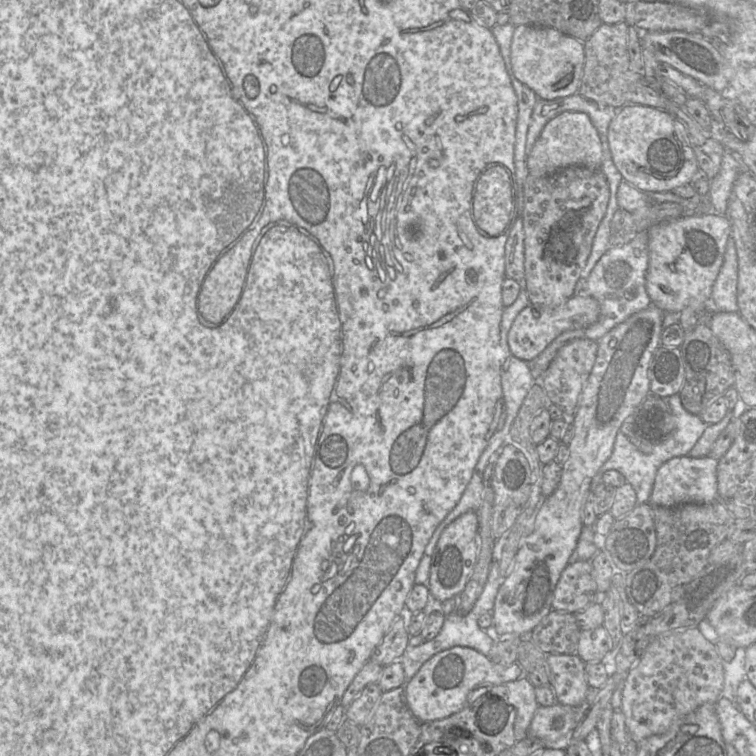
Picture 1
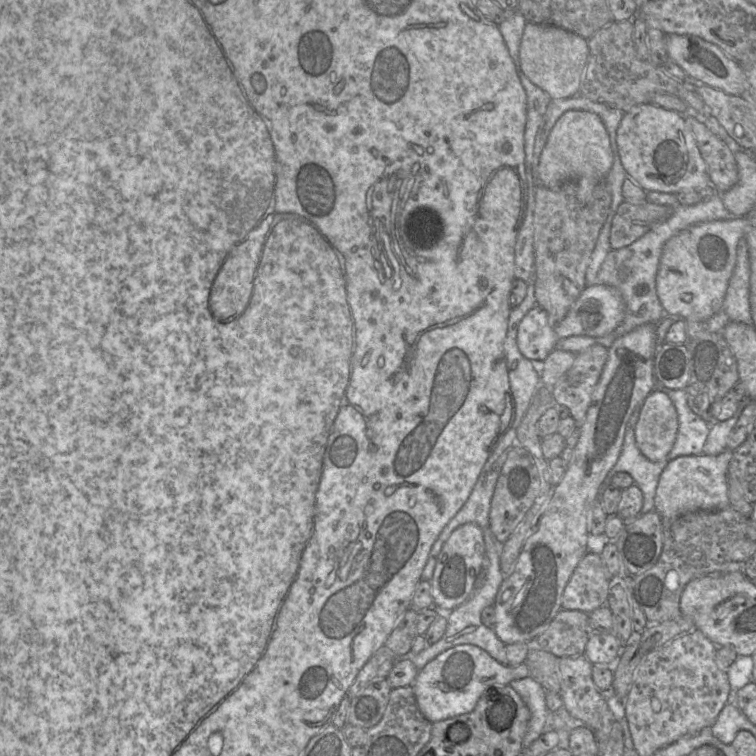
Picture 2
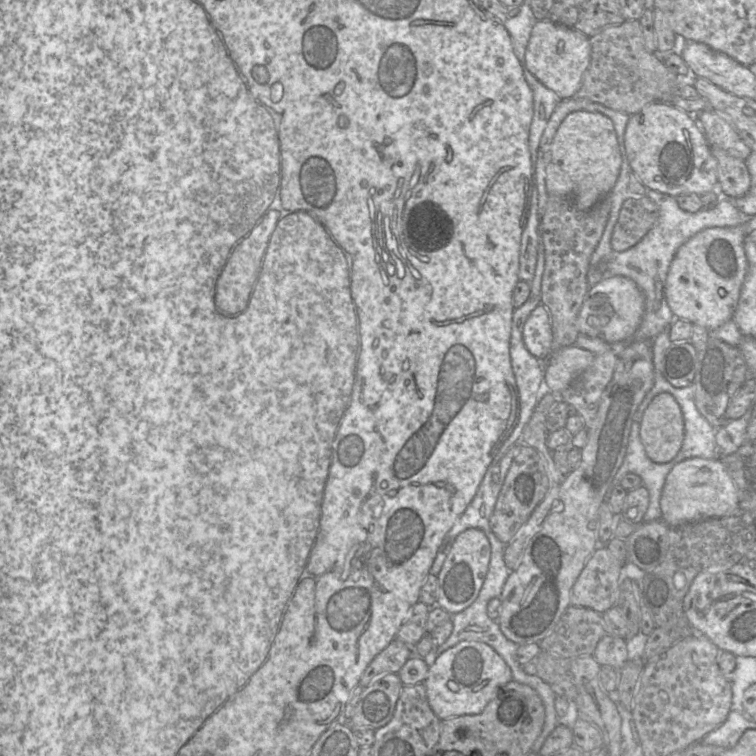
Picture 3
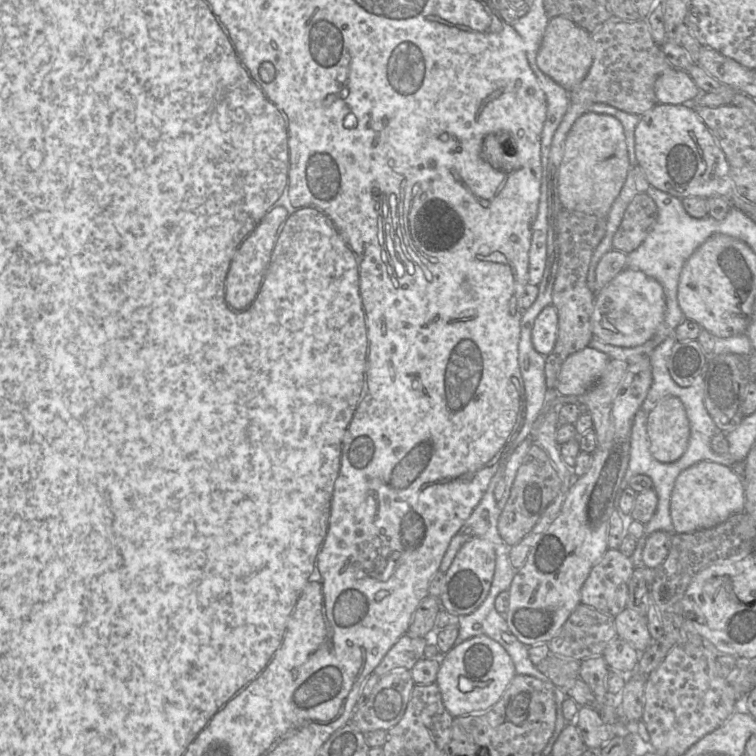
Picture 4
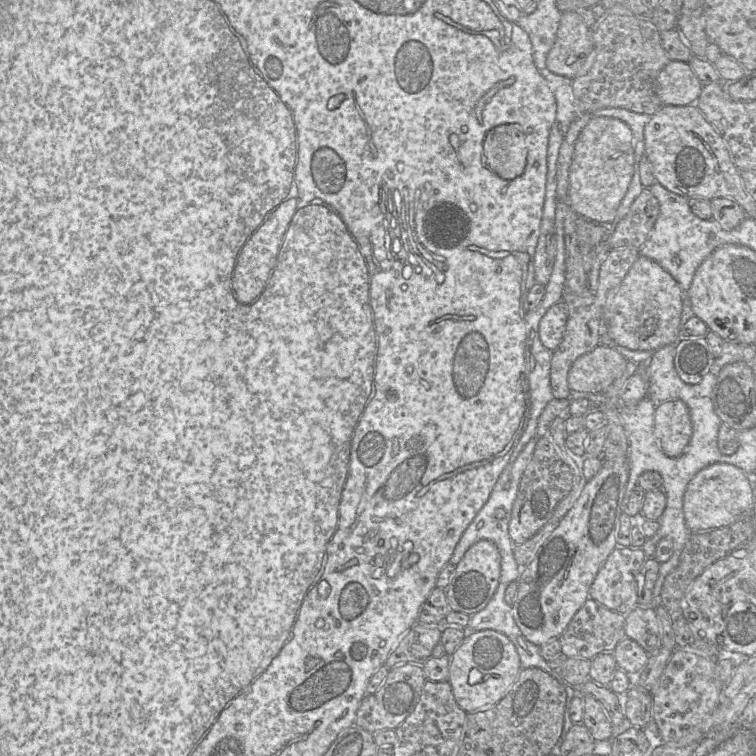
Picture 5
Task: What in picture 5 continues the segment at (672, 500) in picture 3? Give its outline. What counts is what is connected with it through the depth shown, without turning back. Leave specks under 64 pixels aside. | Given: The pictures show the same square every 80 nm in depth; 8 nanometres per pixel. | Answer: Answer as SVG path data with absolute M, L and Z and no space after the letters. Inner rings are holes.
M714 463L700 470L689 482L683 498L683 512L687 527L692 533L704 532L728 526L746 513L751 513L754 494L746 473L731 464Z

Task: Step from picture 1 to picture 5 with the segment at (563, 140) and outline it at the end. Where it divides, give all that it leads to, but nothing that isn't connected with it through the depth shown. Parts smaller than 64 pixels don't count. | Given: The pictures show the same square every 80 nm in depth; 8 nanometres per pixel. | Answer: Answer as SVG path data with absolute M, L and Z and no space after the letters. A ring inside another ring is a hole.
M594 117L583 128L571 161L561 156L557 164L557 196L565 200L581 217L595 223L611 223L631 182L635 158L630 127L617 118ZM570 163L570 168L567 169Z

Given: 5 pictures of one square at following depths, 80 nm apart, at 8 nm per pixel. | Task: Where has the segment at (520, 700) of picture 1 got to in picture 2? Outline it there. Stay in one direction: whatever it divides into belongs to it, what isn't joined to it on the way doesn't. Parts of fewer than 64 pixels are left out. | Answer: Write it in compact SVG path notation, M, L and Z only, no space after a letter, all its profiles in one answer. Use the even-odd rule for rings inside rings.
M531 677L511 681L508 685L521 696L531 712L531 719L523 738L523 746L526 747L545 732L546 720L550 713L545 703L546 691Z

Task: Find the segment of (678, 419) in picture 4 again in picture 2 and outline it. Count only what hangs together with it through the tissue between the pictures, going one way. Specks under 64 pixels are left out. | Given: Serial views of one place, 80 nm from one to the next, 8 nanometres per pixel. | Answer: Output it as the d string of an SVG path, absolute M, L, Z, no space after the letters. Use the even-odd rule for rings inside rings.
M654 390L643 402L635 425L636 445L648 460L662 461L675 444L678 427L677 412L668 394Z

